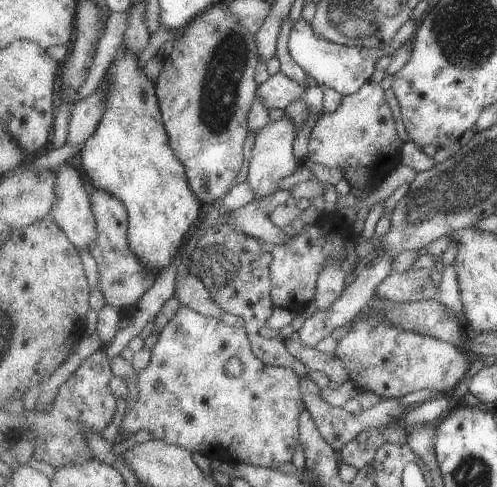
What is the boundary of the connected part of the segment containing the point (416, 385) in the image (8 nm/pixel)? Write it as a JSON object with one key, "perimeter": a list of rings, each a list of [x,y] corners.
{"perimeter":[[[377,318],[353,324],[349,334],[338,342],[335,354],[359,389],[367,388],[383,399],[403,398],[423,389],[429,389],[433,395],[451,392],[465,378],[471,361],[467,353],[451,342],[401,330]]]}

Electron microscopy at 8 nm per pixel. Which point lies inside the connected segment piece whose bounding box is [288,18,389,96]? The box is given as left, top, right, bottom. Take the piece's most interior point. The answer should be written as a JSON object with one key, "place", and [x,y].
{"place":[345,69]}

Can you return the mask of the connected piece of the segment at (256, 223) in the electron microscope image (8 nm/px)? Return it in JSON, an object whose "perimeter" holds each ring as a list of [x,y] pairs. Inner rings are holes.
{"perimeter":[[[282,190],[275,192],[267,198],[261,200],[253,200],[250,204],[231,212],[225,218],[225,224],[255,238],[259,238],[263,242],[267,242],[273,246],[279,244],[287,244],[291,240],[291,236],[282,232],[278,226],[269,220],[269,215],[273,208],[287,202],[289,197],[293,197],[291,190]]]}

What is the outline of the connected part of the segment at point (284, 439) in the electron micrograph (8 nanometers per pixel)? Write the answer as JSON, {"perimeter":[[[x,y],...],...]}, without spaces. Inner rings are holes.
{"perimeter":[[[181,304],[175,316],[164,326],[163,330],[158,335],[157,342],[152,348],[152,355],[151,364],[142,373],[138,374],[138,381],[136,383],[138,385],[138,399],[133,409],[125,413],[125,418],[122,420],[120,430],[124,431],[125,435],[131,434],[133,436],[133,434],[139,432],[139,430],[147,430],[155,439],[185,447],[192,453],[195,452],[204,456],[208,459],[209,464],[213,462],[213,460],[218,459],[231,464],[237,462],[256,467],[277,469],[281,465],[291,463],[293,454],[295,454],[295,450],[297,450],[297,444],[299,444],[299,430],[297,429],[299,428],[299,418],[301,418],[303,410],[306,410],[302,396],[302,386],[300,385],[301,376],[292,368],[274,367],[264,363],[254,353],[250,335],[245,328],[239,329],[235,326],[228,326],[218,318],[208,317],[207,315],[193,310],[190,306]],[[233,356],[239,359],[243,364],[243,371],[238,377],[229,378],[229,376],[225,374],[225,364],[227,364],[227,360],[233,358]]]}

